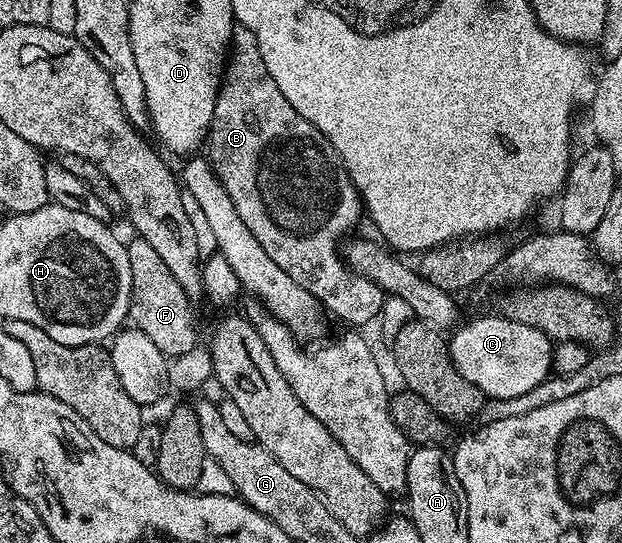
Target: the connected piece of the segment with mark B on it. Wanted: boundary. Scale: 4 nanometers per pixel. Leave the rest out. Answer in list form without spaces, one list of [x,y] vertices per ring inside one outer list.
[[[241,25],[235,26],[230,38],[209,147],[216,177],[228,189],[232,205],[264,253],[346,325],[358,329],[361,323],[374,323],[382,314],[384,292],[368,277],[343,266],[339,248],[334,248],[334,243],[341,244],[357,228],[364,204],[329,141],[288,105],[260,57],[252,29]]]

